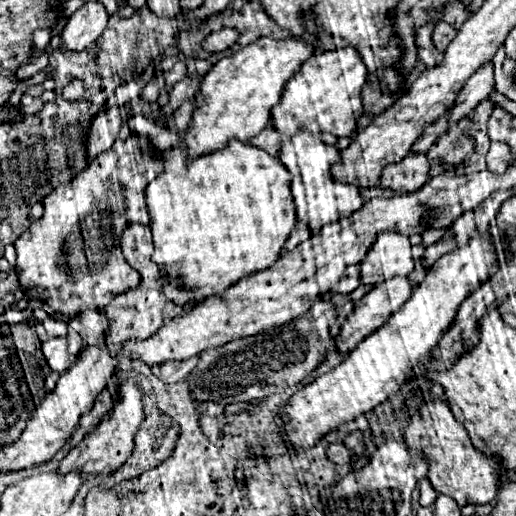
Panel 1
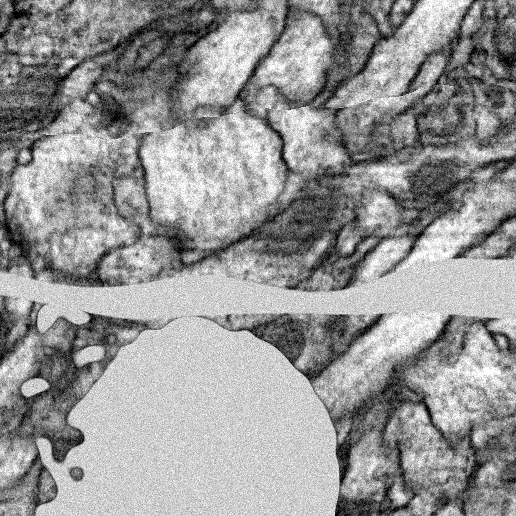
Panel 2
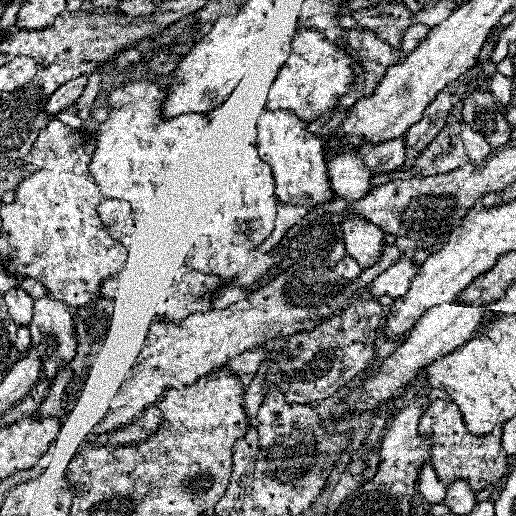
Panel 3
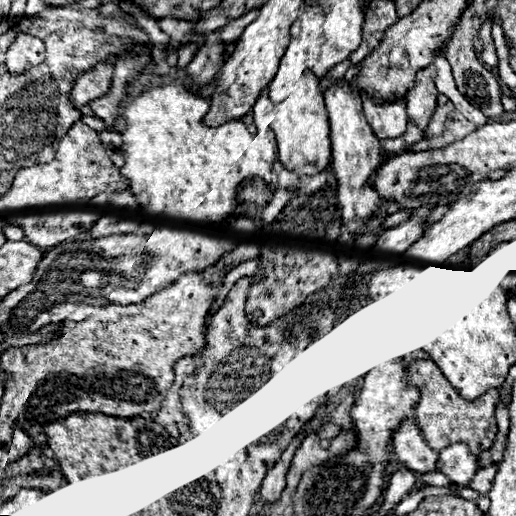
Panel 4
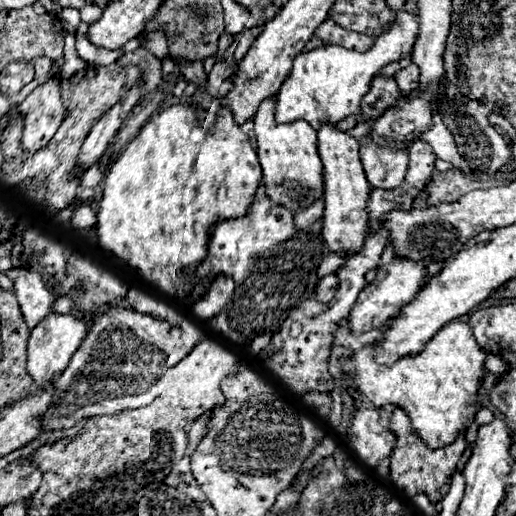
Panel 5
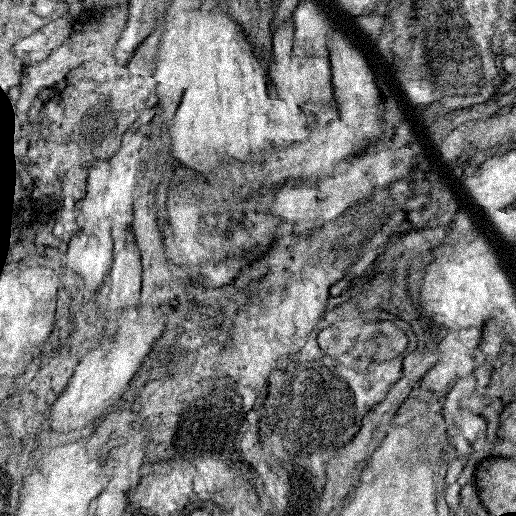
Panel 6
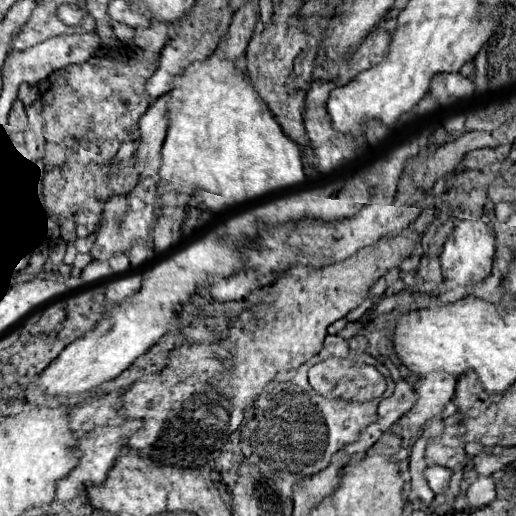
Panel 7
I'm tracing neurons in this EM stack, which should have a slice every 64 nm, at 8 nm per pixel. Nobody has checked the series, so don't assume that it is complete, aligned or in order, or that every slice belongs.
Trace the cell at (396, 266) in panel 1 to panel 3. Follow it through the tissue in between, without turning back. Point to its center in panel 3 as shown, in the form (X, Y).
(364, 242)

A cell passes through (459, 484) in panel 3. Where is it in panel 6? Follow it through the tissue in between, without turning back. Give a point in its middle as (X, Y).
(513, 420)

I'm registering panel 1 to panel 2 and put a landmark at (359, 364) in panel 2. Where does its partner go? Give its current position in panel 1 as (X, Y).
(370, 364)

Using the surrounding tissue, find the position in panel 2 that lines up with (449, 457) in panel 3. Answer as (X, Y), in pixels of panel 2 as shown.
(418, 458)

